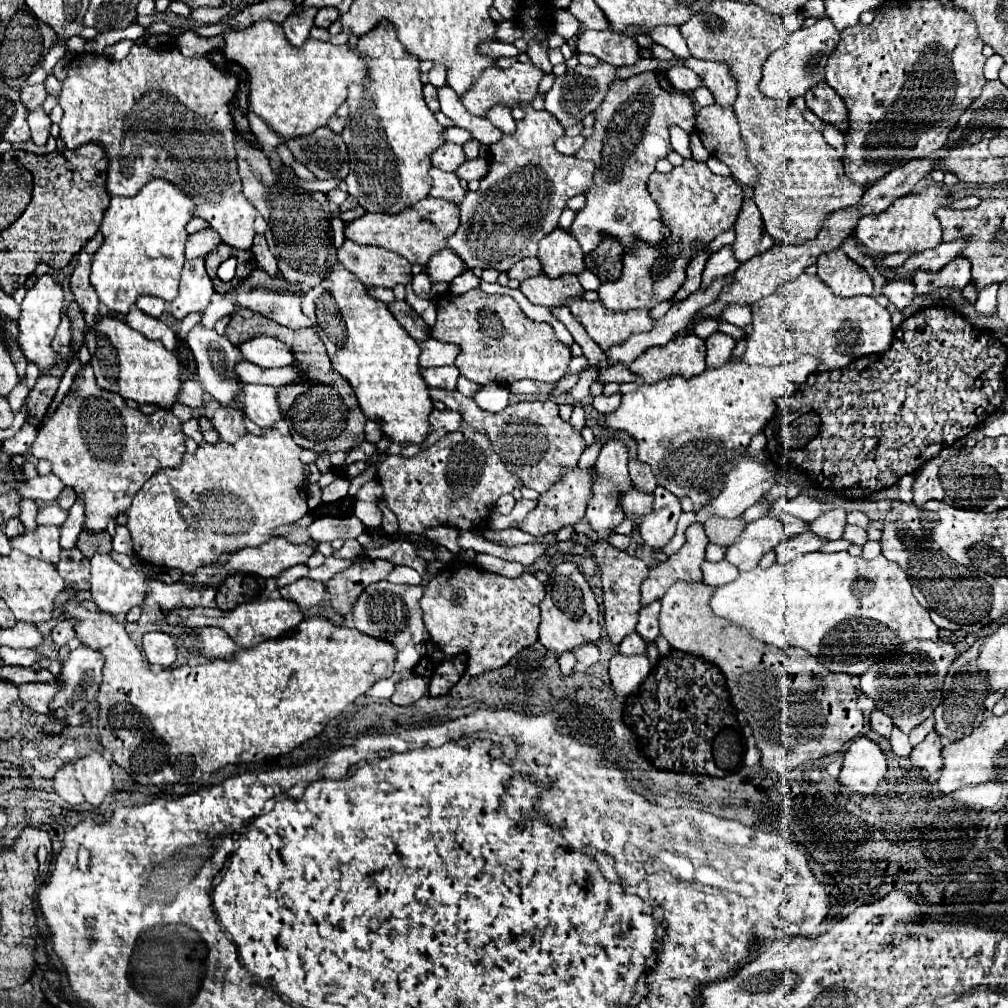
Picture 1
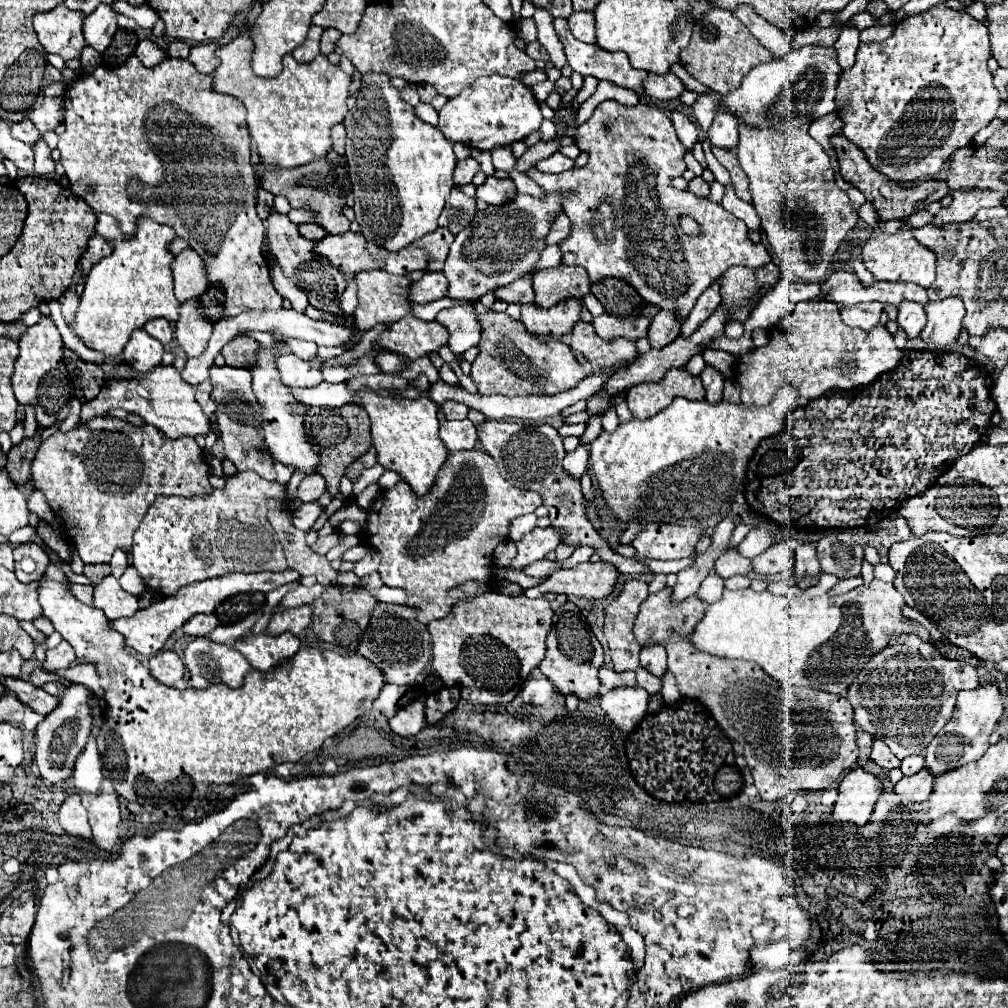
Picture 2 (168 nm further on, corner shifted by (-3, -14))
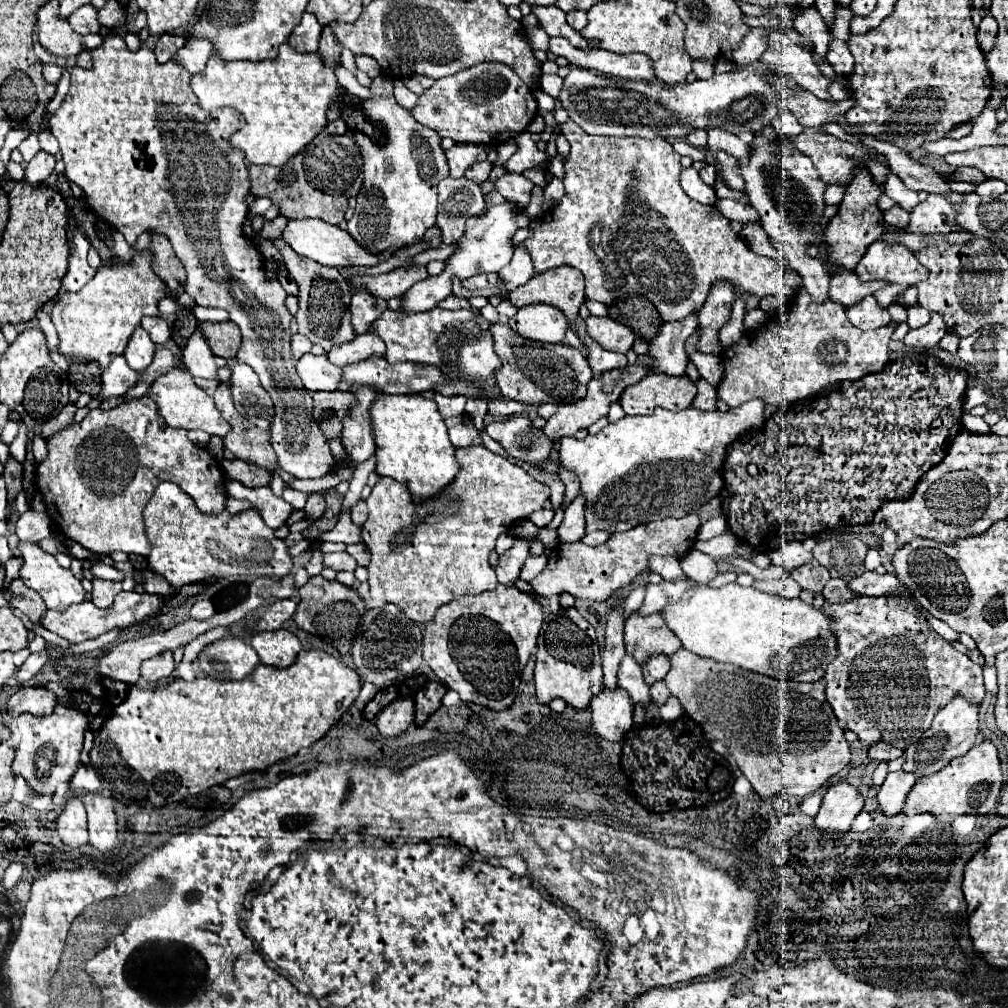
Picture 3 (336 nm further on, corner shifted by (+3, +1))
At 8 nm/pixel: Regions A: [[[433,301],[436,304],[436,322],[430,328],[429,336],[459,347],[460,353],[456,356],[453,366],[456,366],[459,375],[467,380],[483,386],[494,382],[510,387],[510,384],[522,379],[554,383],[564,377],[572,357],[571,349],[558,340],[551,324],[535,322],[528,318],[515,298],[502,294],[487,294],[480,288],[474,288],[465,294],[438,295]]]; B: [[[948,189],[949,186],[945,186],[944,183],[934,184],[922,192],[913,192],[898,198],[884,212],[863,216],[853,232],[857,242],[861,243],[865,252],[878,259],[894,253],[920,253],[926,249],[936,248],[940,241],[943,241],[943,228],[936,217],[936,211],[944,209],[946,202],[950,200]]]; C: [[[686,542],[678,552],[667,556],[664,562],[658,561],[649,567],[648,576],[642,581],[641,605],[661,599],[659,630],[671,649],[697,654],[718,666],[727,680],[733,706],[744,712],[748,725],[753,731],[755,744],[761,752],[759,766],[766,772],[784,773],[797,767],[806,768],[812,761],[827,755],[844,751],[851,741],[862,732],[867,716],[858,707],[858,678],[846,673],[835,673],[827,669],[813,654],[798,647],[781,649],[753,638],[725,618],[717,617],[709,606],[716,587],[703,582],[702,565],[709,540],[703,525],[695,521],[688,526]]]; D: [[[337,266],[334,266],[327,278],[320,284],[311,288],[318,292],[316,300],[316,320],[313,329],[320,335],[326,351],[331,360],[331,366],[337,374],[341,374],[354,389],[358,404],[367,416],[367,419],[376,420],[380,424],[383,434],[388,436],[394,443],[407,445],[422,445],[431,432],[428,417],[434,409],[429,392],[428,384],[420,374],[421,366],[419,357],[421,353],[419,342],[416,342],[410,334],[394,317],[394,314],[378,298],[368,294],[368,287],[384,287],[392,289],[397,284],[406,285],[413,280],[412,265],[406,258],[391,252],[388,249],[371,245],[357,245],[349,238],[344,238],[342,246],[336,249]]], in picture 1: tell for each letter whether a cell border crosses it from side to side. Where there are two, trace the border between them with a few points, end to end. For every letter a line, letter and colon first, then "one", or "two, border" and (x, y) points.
A: one
B: one
C: two, border (702, 581), (677, 580), (663, 593), (661, 598)
D: two, border (337, 263), (349, 269), (367, 287)

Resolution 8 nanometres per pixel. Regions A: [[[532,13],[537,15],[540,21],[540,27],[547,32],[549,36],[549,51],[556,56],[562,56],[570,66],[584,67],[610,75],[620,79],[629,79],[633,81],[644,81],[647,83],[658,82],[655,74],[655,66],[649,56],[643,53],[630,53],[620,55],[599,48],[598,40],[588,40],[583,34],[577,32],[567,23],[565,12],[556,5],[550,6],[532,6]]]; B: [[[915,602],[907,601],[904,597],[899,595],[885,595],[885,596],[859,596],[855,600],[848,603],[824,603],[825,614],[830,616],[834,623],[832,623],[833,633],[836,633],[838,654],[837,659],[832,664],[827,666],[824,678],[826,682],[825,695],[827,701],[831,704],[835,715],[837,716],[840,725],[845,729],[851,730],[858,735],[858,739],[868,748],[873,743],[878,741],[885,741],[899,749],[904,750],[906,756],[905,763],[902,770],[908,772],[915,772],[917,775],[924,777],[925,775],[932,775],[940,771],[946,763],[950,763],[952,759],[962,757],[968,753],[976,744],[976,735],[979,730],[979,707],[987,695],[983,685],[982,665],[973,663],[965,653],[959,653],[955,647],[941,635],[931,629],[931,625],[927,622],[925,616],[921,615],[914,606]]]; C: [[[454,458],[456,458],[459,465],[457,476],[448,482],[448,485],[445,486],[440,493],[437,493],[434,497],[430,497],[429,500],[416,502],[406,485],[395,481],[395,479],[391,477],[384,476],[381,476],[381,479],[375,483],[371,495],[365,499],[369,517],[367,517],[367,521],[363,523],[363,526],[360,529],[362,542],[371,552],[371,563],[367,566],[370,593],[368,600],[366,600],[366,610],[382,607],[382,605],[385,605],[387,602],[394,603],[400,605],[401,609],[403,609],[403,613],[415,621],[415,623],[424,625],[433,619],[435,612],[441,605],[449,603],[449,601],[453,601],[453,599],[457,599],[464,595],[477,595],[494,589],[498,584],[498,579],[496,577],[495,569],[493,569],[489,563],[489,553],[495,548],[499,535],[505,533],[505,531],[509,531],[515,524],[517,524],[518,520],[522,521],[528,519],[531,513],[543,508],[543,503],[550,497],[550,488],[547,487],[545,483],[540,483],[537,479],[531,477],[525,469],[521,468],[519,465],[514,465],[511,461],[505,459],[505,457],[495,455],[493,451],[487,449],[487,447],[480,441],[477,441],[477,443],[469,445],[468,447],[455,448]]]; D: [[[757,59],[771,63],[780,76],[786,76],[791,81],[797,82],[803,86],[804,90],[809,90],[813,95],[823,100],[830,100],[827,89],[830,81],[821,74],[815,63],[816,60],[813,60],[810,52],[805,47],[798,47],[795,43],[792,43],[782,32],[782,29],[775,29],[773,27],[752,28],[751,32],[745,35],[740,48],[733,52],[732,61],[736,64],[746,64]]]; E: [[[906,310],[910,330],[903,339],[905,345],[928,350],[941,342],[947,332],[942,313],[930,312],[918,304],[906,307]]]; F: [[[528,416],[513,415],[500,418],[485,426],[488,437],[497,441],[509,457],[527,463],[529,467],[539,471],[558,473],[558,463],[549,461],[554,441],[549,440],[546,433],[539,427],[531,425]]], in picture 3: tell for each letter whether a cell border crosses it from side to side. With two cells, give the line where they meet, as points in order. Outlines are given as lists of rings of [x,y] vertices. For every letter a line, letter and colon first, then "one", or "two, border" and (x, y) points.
A: two, border (549, 36), (562, 36), (575, 47), (582, 50), (598, 47)
B: two, border (979, 704), (965, 695), (953, 696), (934, 715), (930, 726), (922, 735), (904, 750)
C: one
D: two, border (766, 28), (766, 45), (760, 58)
E: two, border (930, 312), (928, 320), (924, 324), (916, 328), (910, 328)
F: one

